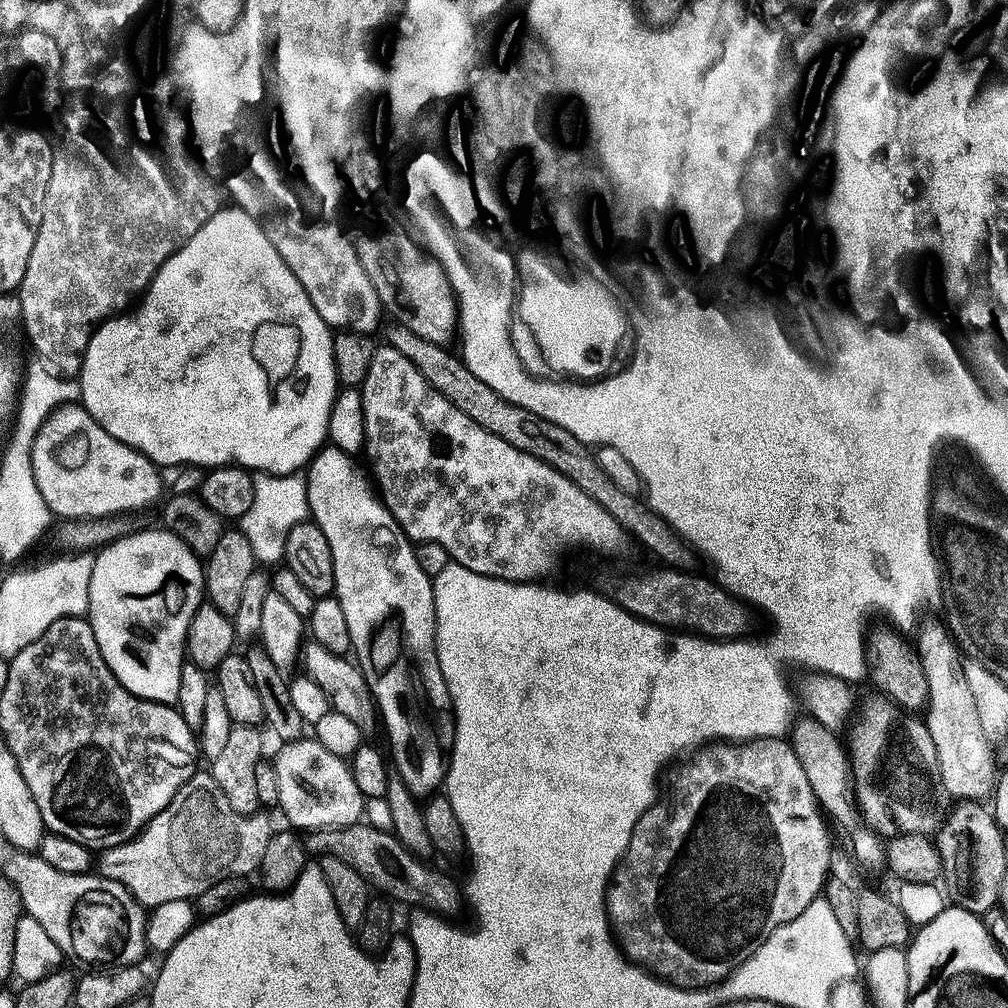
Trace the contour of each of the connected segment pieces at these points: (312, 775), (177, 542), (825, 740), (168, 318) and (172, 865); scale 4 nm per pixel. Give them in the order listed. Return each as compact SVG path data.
M303 738L297 743L285 743L274 757L281 795L279 811L293 829L304 834L325 832L335 828L353 828L366 816L366 801L347 759L330 754L315 738Z
M159 531L136 532L133 536L131 534L125 535L123 538L115 540L113 544L107 545L95 557L94 578L90 578L88 616L90 617L94 634L98 638L98 646L102 650L102 658L106 658L106 666L110 666L114 678L118 678L118 682L122 682L122 686L126 686L126 690L130 690L130 694L134 694L138 698L149 700L155 704L176 706L179 702L182 668L186 661L186 645L188 643L190 622L194 622L194 614L198 614L201 604L205 603L206 600L206 568L202 563L201 557L195 556L186 546L186 542L182 542L173 532Z
M811 718L801 719L794 727L792 731L791 744L798 754L799 761L802 764L802 768L806 773L806 778L810 781L811 789L814 790L816 800L821 805L821 809L831 818L831 821L837 824L848 834L852 835L852 842L854 844L854 850L856 852L856 858L859 864L868 870L884 870L887 865L887 849L883 839L876 836L871 831L864 830L864 824L859 812L859 808L854 801L854 789L852 787L851 779L851 761L847 752L847 749L843 748L840 738L835 734L827 730L820 725L817 721Z
M225 206L215 212L198 230L198 234L194 234L194 238L190 238L190 242L179 248L158 270L152 285L142 297L141 308L104 321L96 329L84 355L84 365L78 377L82 386L82 407L118 442L140 451L161 469L176 468L179 464L197 464L203 470L239 466L256 474L291 476L307 469L329 443L330 414L338 395L333 329L322 322L306 290L302 290L302 282L294 278L290 266L282 262L282 254L274 250L274 242L270 242L267 227L263 223L259 224L252 214L249 209L239 206Z
M197 771L174 802L136 839L99 857L99 875L126 886L148 910L166 906L166 902L199 901L206 890L222 882L244 880L259 873L266 846L270 846L274 835L272 820L264 815L268 814L238 814L211 771Z

